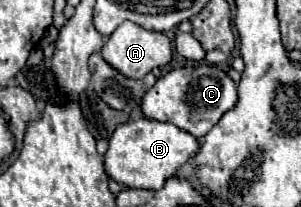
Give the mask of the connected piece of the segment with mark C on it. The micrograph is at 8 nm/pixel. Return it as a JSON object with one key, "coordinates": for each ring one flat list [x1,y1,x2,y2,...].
{"coordinates":[[202,63,194,67,174,69,168,71,164,77,160,77,156,85,148,91,148,95,144,95,142,111,150,119,174,123,182,131,188,131,194,137,202,137,218,123,218,119,226,111,234,109,236,103,238,103,236,83,222,69]]}

